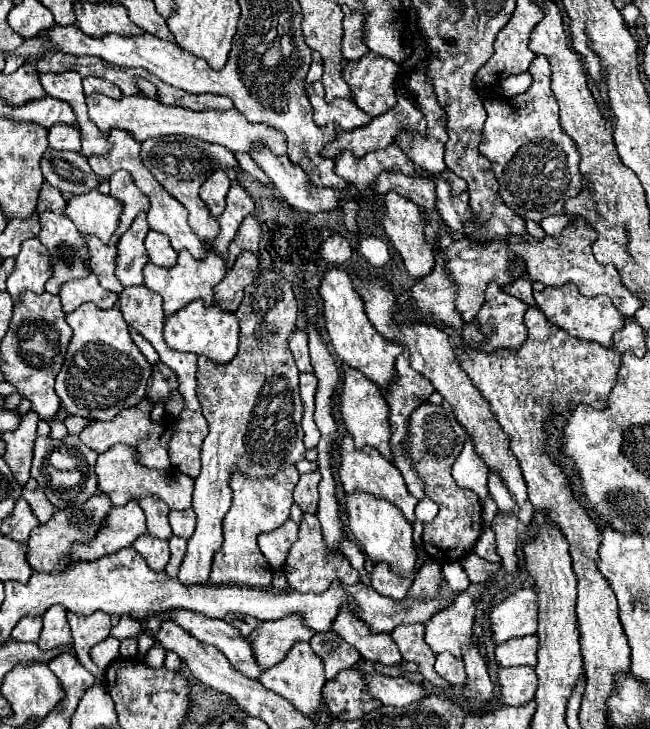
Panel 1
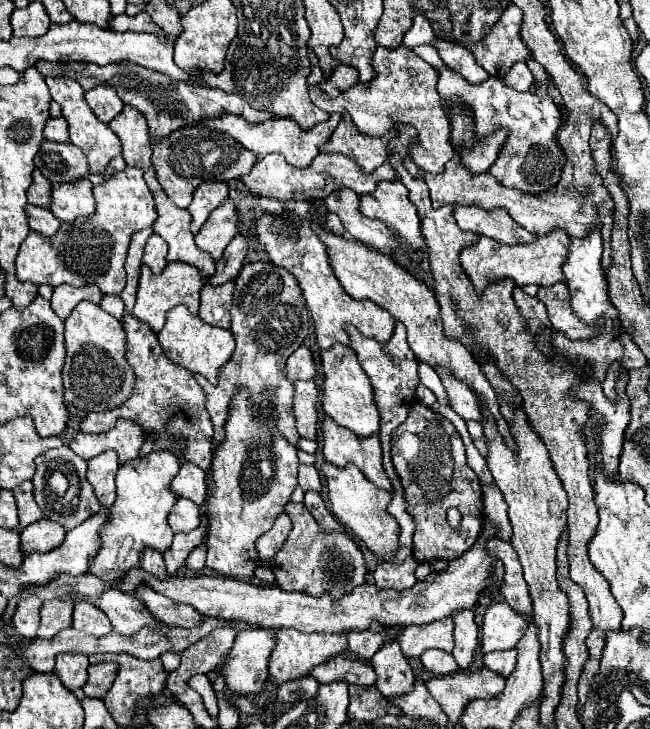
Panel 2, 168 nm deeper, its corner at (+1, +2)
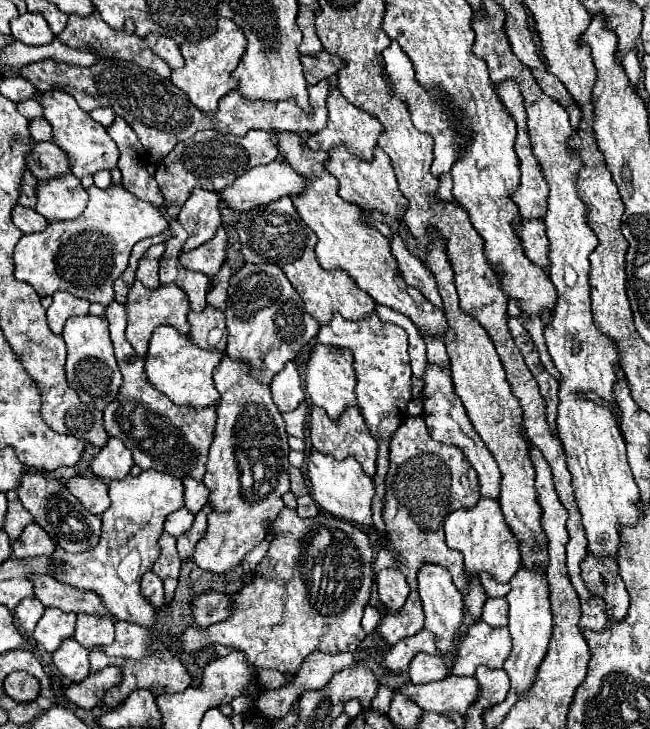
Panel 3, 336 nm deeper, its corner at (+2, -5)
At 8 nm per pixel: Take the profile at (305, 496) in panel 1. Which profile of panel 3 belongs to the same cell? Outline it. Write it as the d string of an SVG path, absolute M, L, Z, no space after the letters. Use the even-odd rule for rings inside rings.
M289 468L289 476L291 476L291 492L295 496L305 496L309 494L309 486L307 486L307 478L299 468Z

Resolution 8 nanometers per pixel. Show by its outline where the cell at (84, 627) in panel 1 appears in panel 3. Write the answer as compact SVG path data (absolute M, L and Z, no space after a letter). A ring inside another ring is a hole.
M77 614L77 626L73 638L85 646L109 646L113 642L115 628L111 620L99 620L97 616L87 616L87 614Z

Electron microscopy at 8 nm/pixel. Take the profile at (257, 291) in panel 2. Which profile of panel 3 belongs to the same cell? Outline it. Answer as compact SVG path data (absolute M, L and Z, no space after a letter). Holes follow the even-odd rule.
M245 264L231 276L225 318L229 332L227 356L243 360L249 366L249 374L265 386L319 332L319 324L305 312L301 296L277 264Z

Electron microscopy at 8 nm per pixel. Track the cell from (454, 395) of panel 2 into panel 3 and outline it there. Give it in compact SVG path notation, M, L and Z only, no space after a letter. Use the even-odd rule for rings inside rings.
M425 340L425 344L427 344L429 362L449 370L449 354L445 350L445 342L443 340Z

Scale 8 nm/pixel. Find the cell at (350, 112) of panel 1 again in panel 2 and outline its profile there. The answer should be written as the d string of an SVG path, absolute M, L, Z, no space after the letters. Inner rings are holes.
M400 45L396 49L378 47L374 53L374 65L376 79L370 85L354 85L336 99L328 97L314 85L310 87L312 103L326 113L350 113L356 127L368 135L384 135L390 127L394 127L396 121L414 125L418 129L420 143L412 149L412 161L426 173L442 173L444 165L454 157L454 149L448 141L452 131L450 121L444 115L442 99L436 91L436 69L432 69L432 65L428 65L426 61L420 61L420 57L406 45Z

